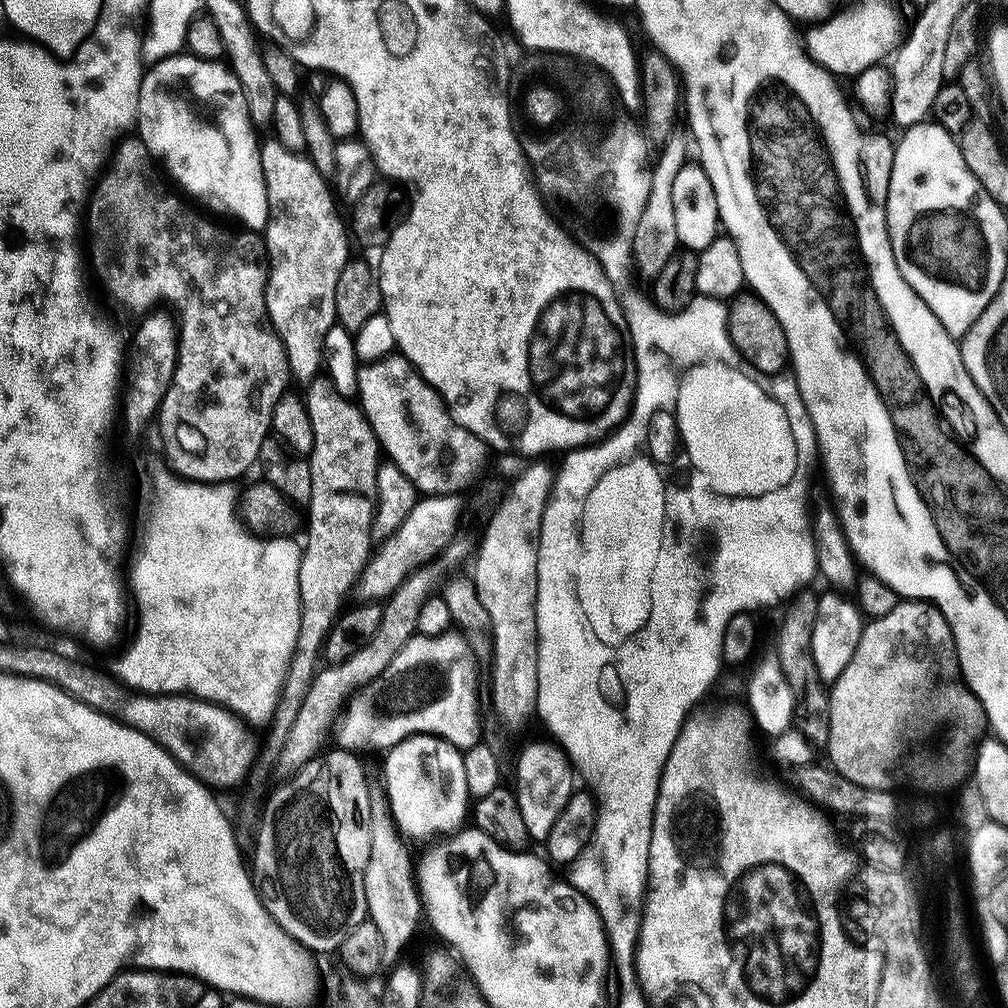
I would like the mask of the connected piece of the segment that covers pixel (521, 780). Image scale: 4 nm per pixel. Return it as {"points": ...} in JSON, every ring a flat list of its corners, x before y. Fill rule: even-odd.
{"points":[[551,743,548,744,530,744,518,752,514,760,516,801,518,810,522,810,522,822,526,824,528,839,532,842,547,841,550,826,554,826,554,818,562,814,566,802,574,791,572,785,574,772,569,761]]}

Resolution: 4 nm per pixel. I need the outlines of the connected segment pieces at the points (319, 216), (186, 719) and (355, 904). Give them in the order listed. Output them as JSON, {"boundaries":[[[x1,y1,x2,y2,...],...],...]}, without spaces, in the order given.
{"boundaries":[[[269,138,268,141,263,141,260,144,260,161,262,162,262,174,266,178,266,198,268,199,268,226,264,229,262,235,264,237,264,245,268,248,268,285,266,286,266,310,268,311,268,320,272,323,272,328,278,334,278,338,282,342,282,346,286,350,286,362,288,363,288,371,290,373,291,379,293,381,296,380,300,383,300,386,306,386,312,380,316,379,317,376,321,375,322,372,322,365,324,362,324,339,326,338,326,334,328,331,331,330,333,324,336,323,336,307,334,306,334,289,338,287,338,274,342,274,342,266,347,264,350,259,350,253,348,253,348,240,350,244,350,236,349,233,346,231,346,224,340,221,340,216,336,213,336,204,338,205,337,199,334,197,333,189,330,187,329,181,324,180,322,174,315,169,315,167,311,164,310,160,308,159,307,155,298,153,298,152,291,152,289,148,286,146,282,146,282,142,275,138]],[[189,694,183,695,143,695,134,698,121,706,119,715,125,724,145,732,151,740,161,744,169,754,178,761,183,768,188,769,192,775,197,776,209,786,216,784,236,784,245,779,248,769,257,753,257,747,248,740,248,731,241,719,228,709,212,704,210,701,196,699]],[[335,751,315,756,306,766,291,773,285,784,267,793,254,832,256,853,252,860,250,856,250,868,263,911,313,954,335,953,346,934,368,915,364,875,370,858,374,796,368,793,368,776,359,760,361,757,355,751]]]}

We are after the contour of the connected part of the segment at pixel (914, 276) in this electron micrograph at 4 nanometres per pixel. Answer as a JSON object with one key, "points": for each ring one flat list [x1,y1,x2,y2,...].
{"points":[[925,122,905,128,899,135,900,141,897,139,894,144,896,153,890,170,890,186,886,202,886,222,888,223,888,237,894,250,894,262,898,262,898,270,902,274,902,278,910,285,912,292,918,294,918,298,922,298,922,302,932,311,934,318,938,318,938,322,946,330,946,334,953,338,962,338,970,330,970,326,974,326,978,314,982,314,982,310,986,310,986,306,994,298,998,286,1002,286,1002,278,1006,274,1006,268,1004,268,1004,216,1002,213,996,212,1000,211,996,200,990,198,984,187,978,182,978,178,974,178,970,174,970,170,960,154,960,145,949,129,943,128,935,122]]}

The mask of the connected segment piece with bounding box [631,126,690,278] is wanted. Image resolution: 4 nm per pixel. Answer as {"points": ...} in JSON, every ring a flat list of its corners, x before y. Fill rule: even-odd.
{"points":[[676,126,662,143,659,149,660,157,656,160,656,165,651,165,652,181,650,182,650,194,646,201,646,208,639,215,637,229,634,231,632,259,635,271,640,271,647,278,655,278,670,262,670,258,677,255,681,247,678,238,678,226,674,226,674,196,672,194,672,183,678,176,678,170,684,164,689,163,688,148,690,152,690,132,687,127]]}

